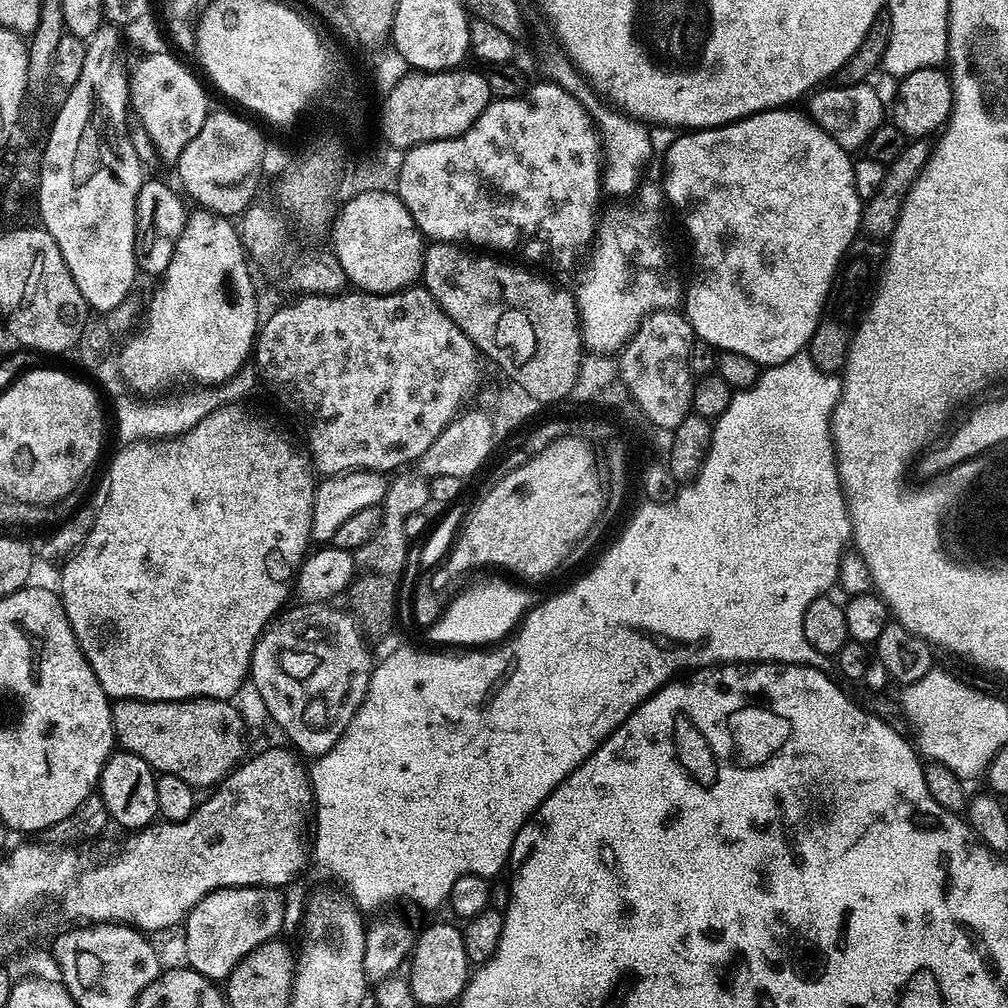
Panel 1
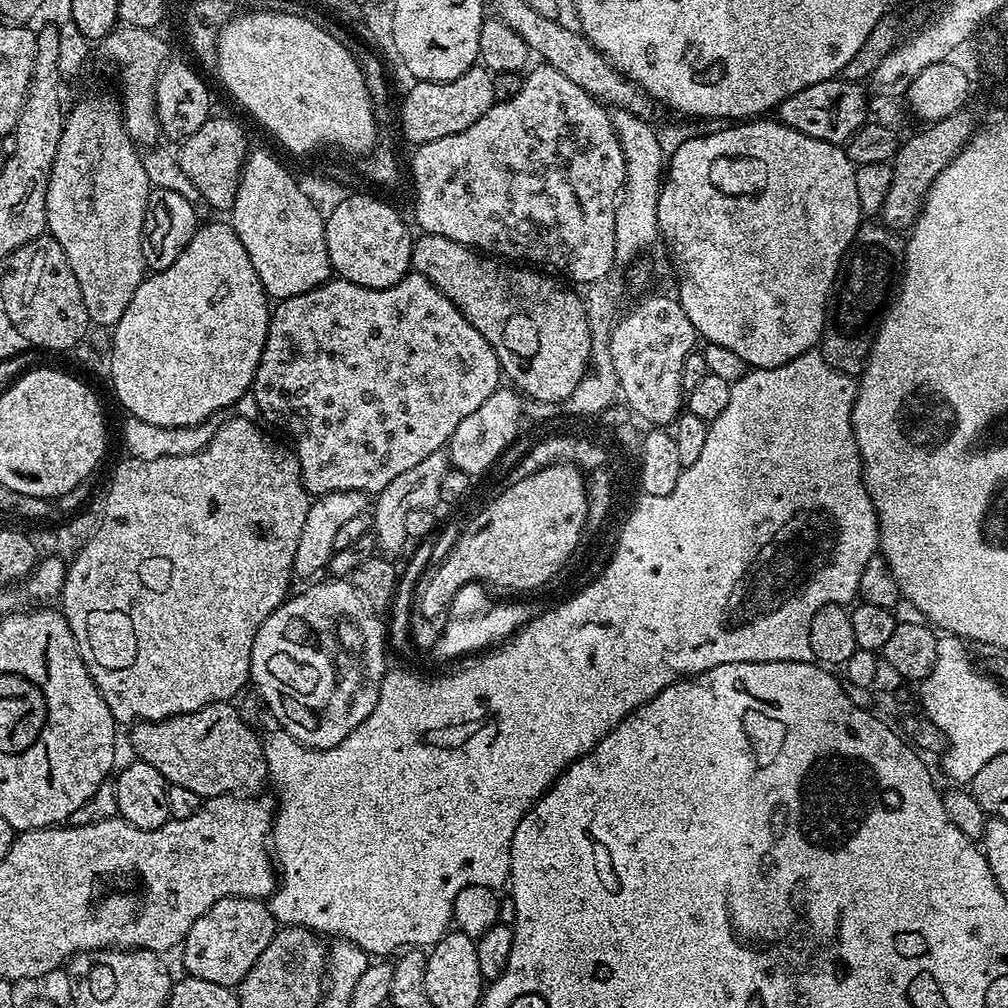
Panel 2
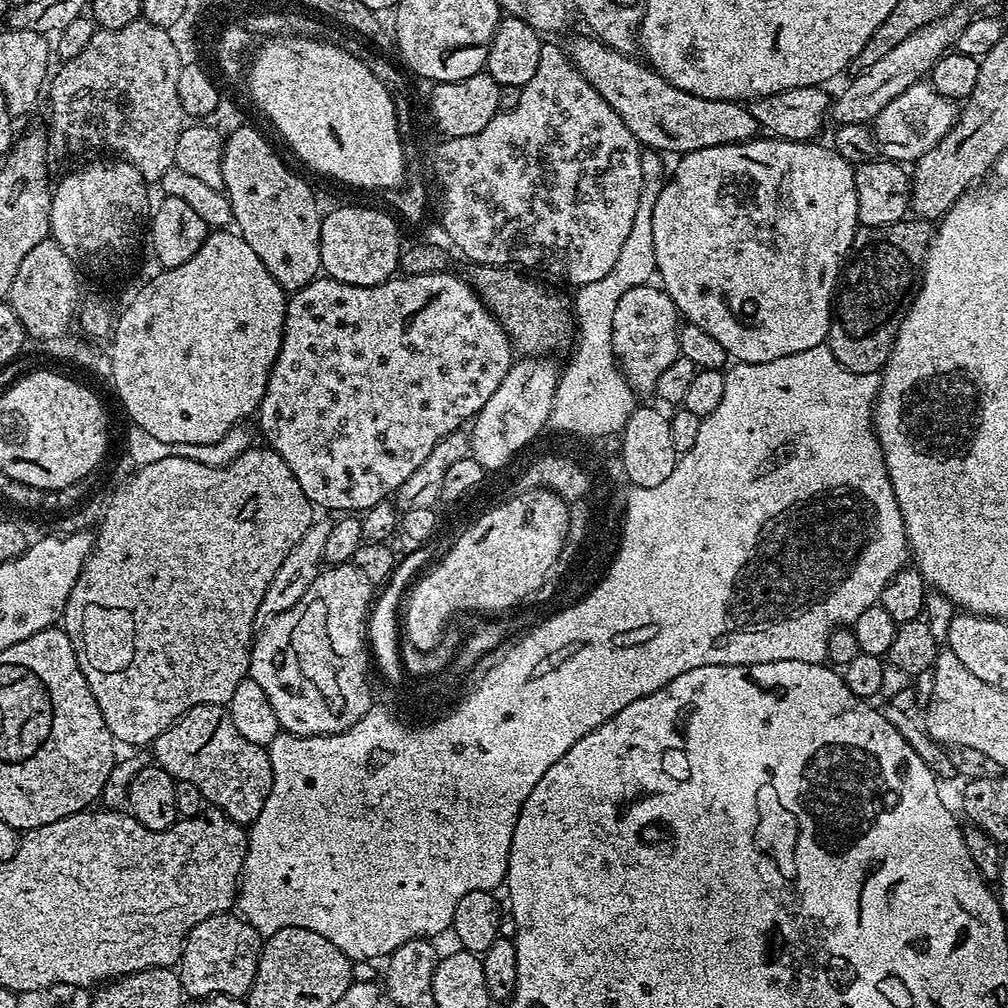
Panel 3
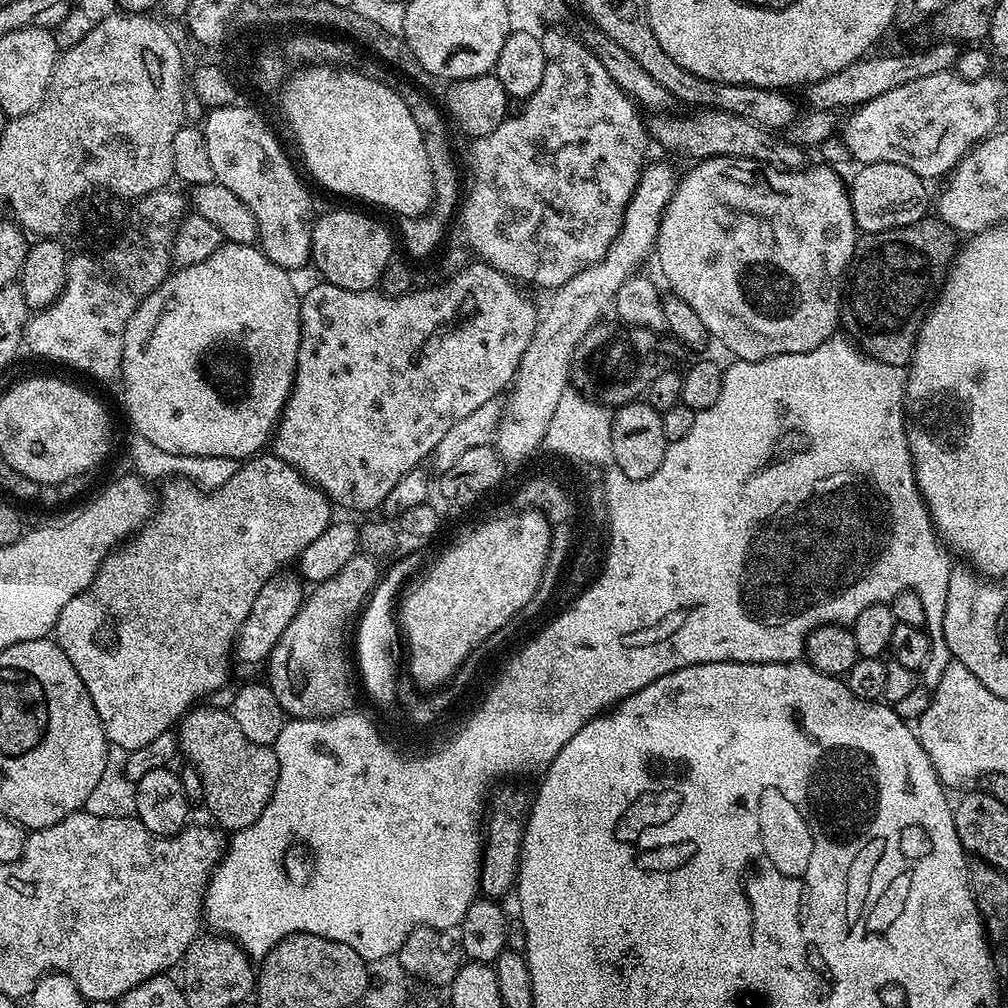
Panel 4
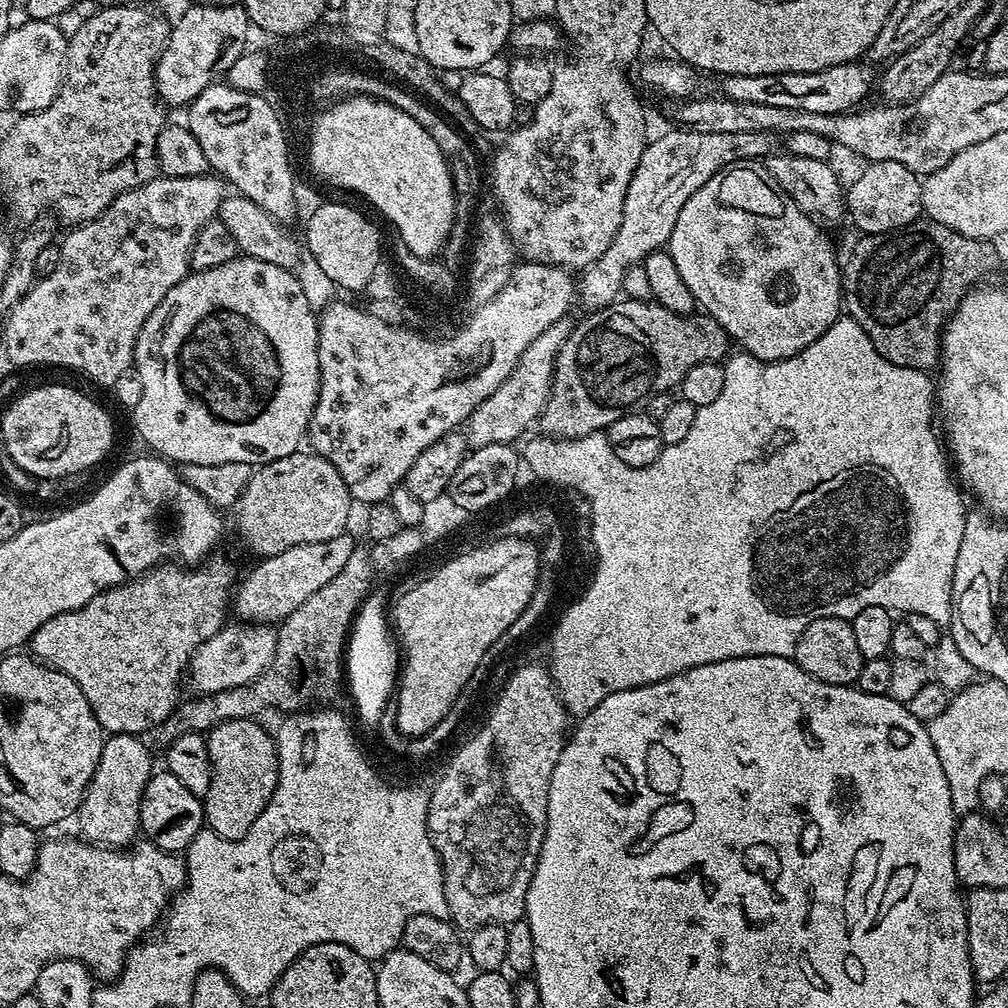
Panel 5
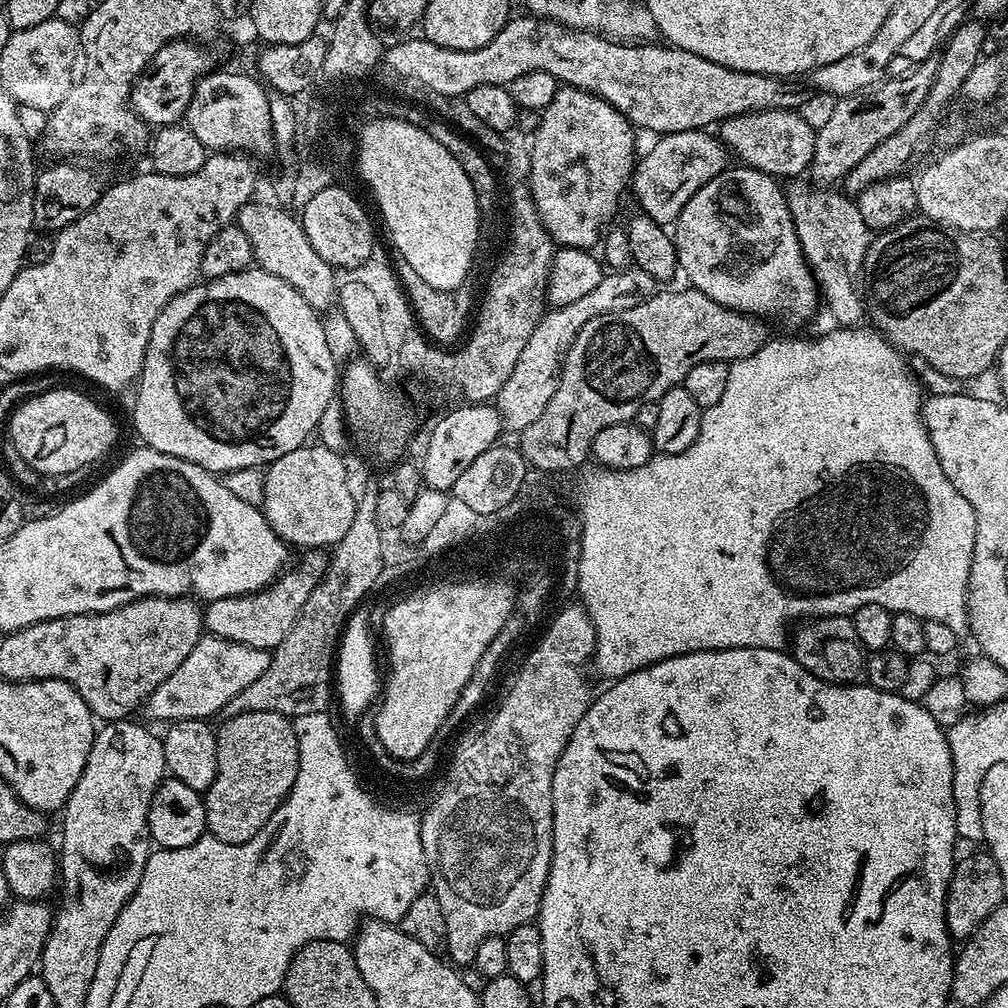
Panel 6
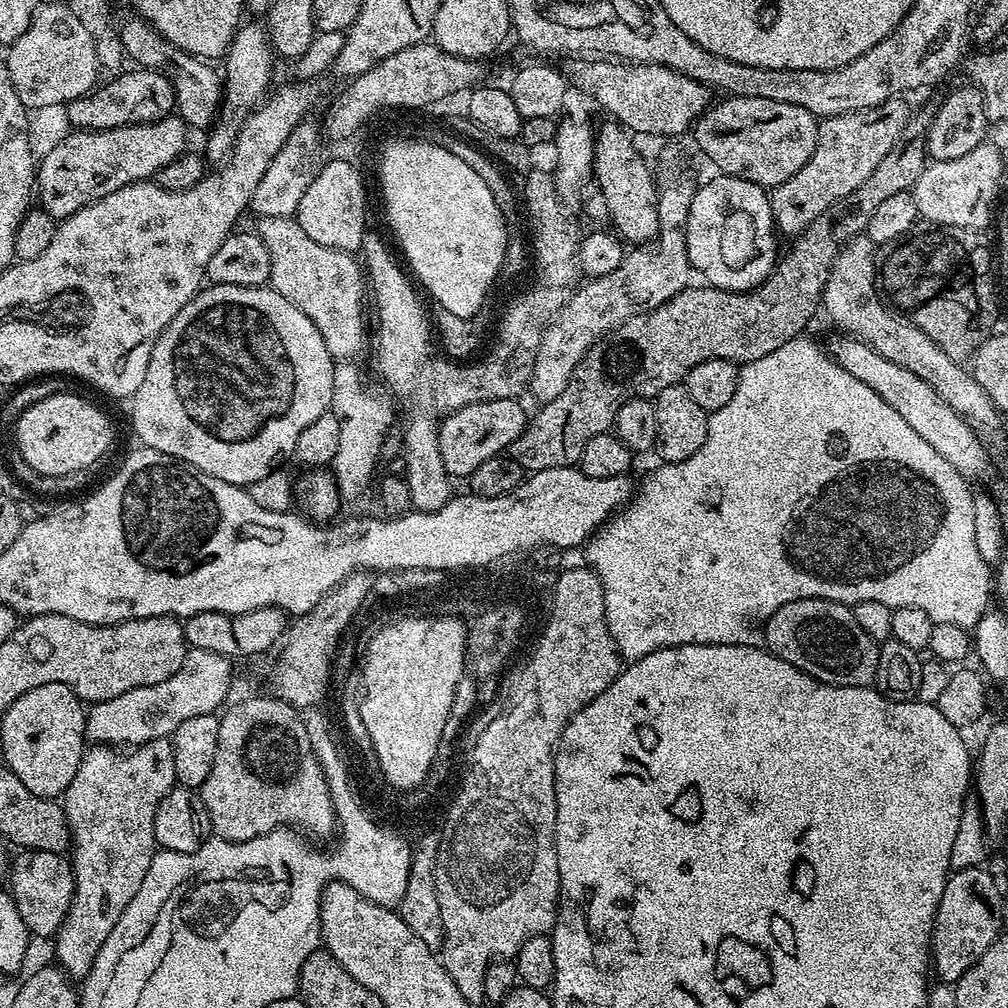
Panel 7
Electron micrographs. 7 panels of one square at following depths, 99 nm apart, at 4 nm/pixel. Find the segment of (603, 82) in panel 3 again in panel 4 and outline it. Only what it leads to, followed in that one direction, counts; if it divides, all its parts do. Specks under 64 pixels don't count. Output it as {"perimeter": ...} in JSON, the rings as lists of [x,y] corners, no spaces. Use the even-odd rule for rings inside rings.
{"perimeter":[[[706,108],[695,113],[697,116],[672,116],[676,114],[656,114],[650,120],[650,136],[664,148],[672,152],[689,152],[692,158],[710,156],[733,156],[758,160],[774,168],[800,170],[809,163],[809,153],[803,148],[786,143],[783,138],[767,128],[760,128],[738,114],[726,114],[722,110]]]}

